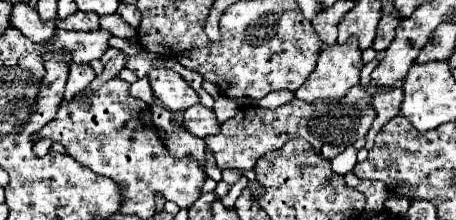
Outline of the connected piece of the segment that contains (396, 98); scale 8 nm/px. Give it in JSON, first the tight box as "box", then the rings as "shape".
{"box":[366,87,402,149],"shape":[[[380,87],[372,95],[372,107],[376,109],[376,121],[372,123],[372,129],[366,135],[366,149],[372,149],[376,133],[396,115],[400,115],[400,103],[402,103],[402,89],[390,89],[390,87]]]}

